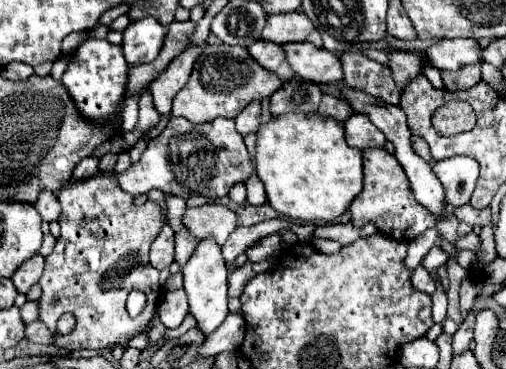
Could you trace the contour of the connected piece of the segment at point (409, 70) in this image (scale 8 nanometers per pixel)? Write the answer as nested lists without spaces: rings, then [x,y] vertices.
[[[388,52],[390,54],[390,68],[392,68],[392,74],[394,74],[394,80],[398,82],[398,88],[402,90],[408,80],[412,80],[412,76],[418,76],[420,74],[420,60],[418,60],[418,54],[416,52]]]

